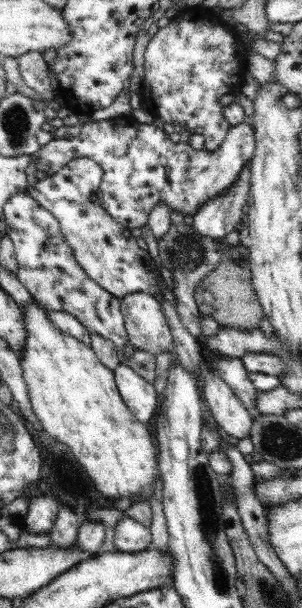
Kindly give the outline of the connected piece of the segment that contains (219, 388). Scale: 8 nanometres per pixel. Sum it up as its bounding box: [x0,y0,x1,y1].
[203,372,253,441]

